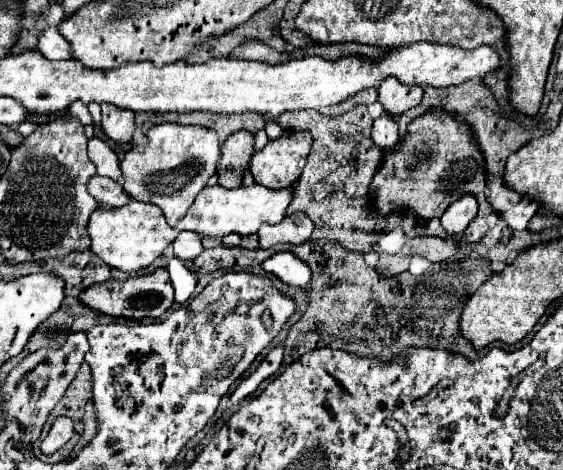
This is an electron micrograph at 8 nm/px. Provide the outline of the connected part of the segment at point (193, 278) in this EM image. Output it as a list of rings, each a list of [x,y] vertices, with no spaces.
[[[172,257],[172,259],[170,259],[170,265],[168,265],[168,273],[170,273],[170,279],[172,279],[172,287],[174,287],[174,291],[176,291],[174,299],[176,299],[178,303],[186,303],[186,301],[190,299],[196,283],[198,283],[198,273],[196,273],[196,269],[186,267],[186,265],[182,263],[182,259]]]

